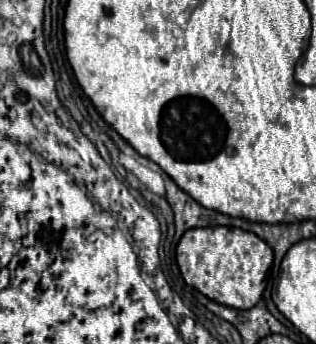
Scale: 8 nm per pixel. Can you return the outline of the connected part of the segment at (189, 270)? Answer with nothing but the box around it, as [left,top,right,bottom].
[175,227,273,309]

